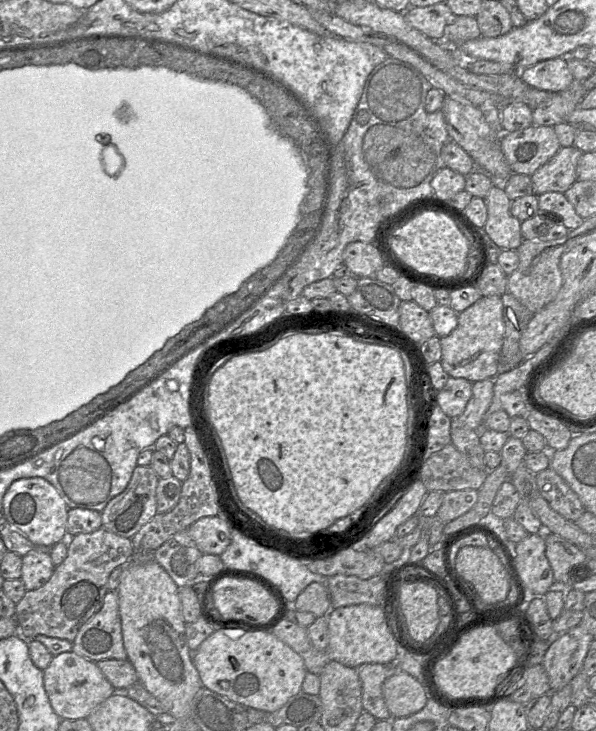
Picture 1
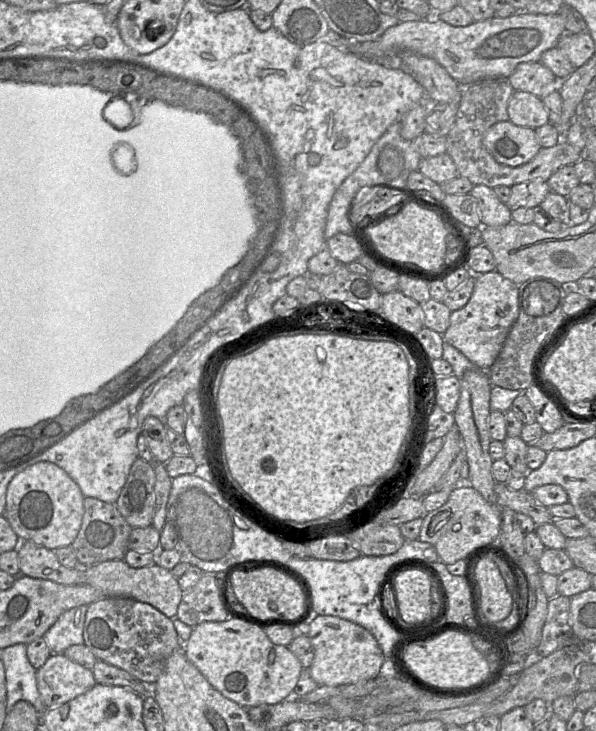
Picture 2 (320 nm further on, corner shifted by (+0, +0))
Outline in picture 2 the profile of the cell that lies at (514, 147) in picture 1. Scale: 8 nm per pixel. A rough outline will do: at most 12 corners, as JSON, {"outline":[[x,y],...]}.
{"outline":[[500,121],[482,143],[517,167],[541,149],[535,129]]}

